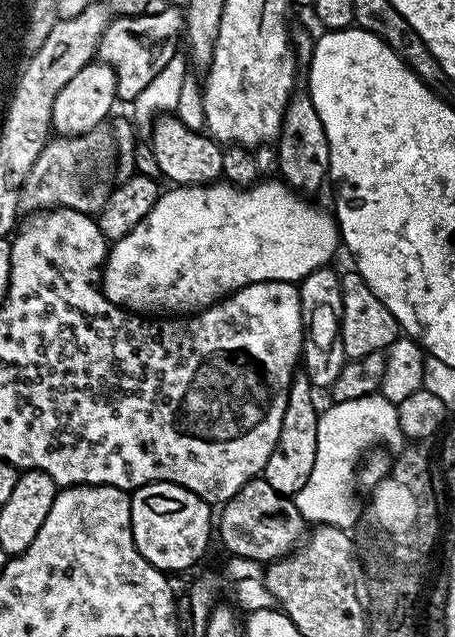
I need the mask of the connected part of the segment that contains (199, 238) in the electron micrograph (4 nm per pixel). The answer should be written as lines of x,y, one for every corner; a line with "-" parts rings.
226,181
205,183
198,187
172,186
164,190
158,201
149,209
145,217
125,237
114,240
107,252
107,262
103,264
101,272
101,290
103,296
113,305
122,307
123,310
144,317
190,317
200,311
206,311
214,303
232,295
234,291
240,291
242,287
248,287
250,283
264,283
265,281
281,281
282,283
298,284
309,273
328,266
335,255
335,250
340,250
341,236
339,224
336,223
334,214
330,210
322,211
315,203
310,203
310,198
304,197
300,192
287,186
282,181
260,181
251,187
234,187

